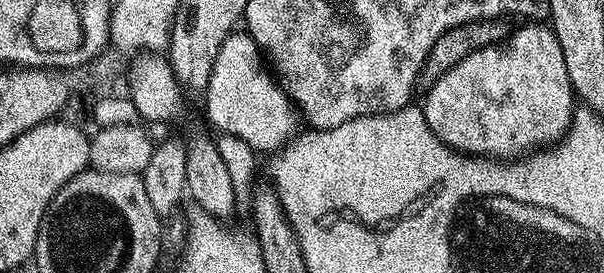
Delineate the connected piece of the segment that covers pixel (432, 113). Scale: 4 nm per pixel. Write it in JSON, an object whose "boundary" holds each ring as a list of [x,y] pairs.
{"boundary":[[[547,25],[516,26],[508,39],[497,47],[477,49],[465,61],[453,65],[441,81],[425,92],[421,106],[429,129],[454,151],[476,157],[490,157],[500,161],[520,158],[536,149],[552,146],[571,128],[571,118],[577,110],[577,96],[571,88],[565,57],[554,31]]]}

